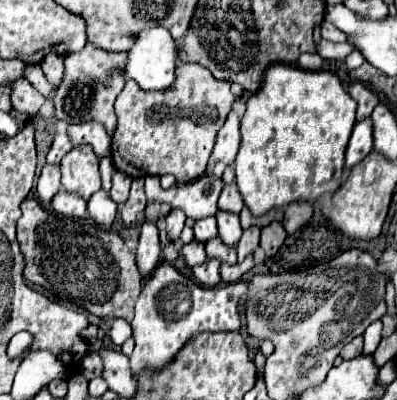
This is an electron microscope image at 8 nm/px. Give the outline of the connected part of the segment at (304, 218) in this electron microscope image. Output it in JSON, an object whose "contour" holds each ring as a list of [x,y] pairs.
{"contour":[[[292,202],[284,210],[284,228],[288,234],[294,234],[298,228],[308,224],[312,218],[312,204],[310,202]]]}

